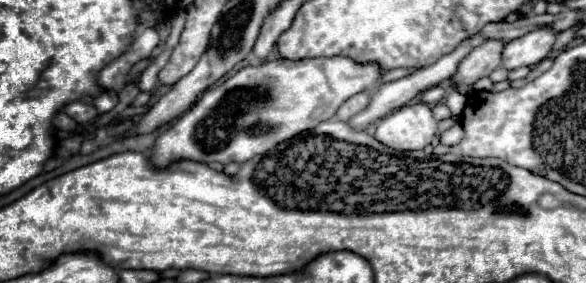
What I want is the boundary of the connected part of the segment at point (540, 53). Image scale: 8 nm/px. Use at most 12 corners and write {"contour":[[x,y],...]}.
{"contour":[[542,28],[512,40],[502,66],[516,70],[540,64],[552,50],[556,32]]}

